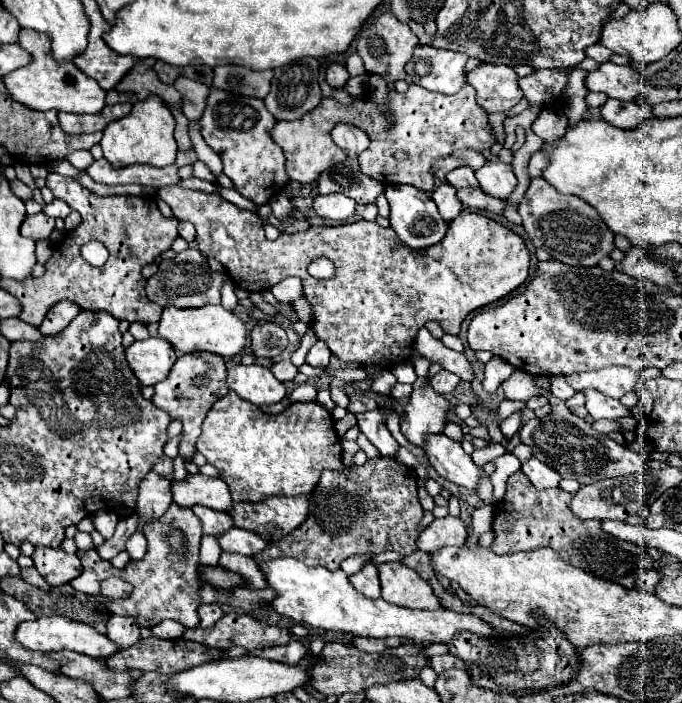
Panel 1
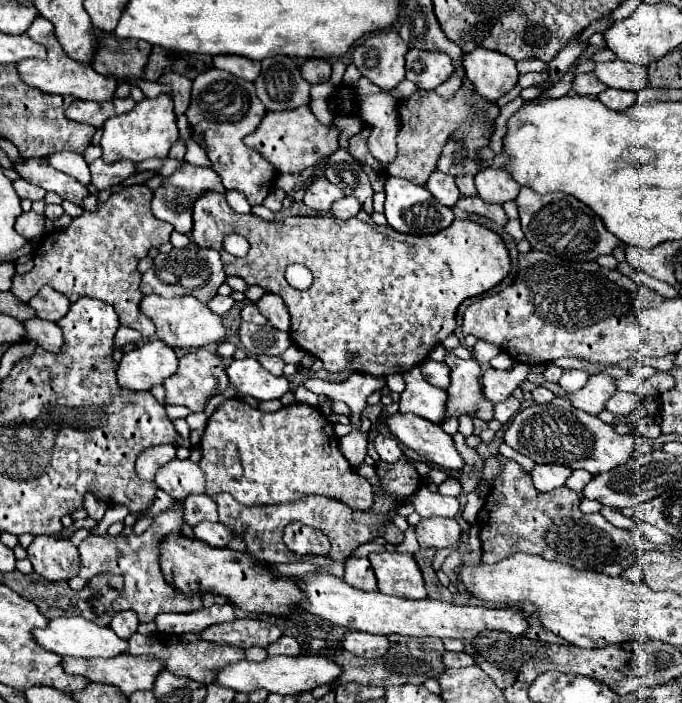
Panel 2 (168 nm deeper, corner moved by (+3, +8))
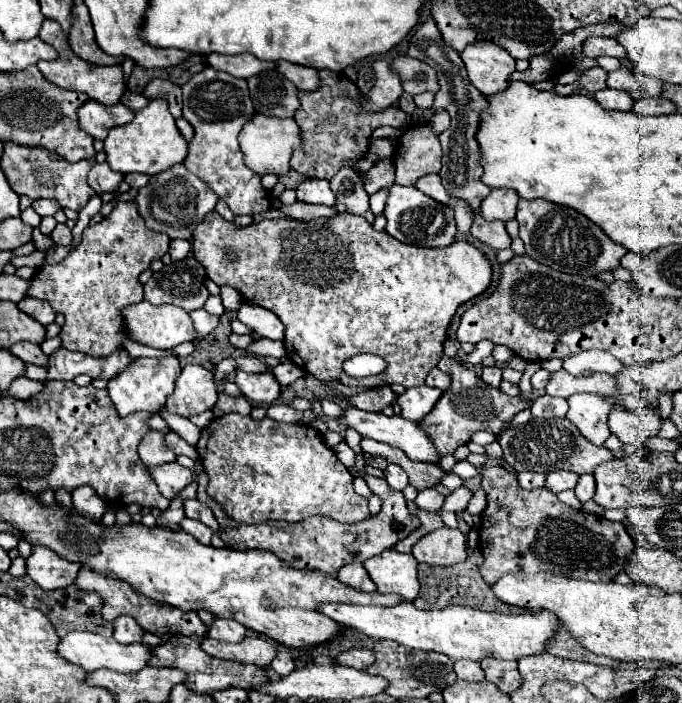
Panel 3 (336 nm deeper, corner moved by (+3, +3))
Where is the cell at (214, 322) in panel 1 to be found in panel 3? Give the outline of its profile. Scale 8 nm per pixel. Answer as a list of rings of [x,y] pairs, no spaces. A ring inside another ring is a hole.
[[[140,301],[136,305],[128,305],[122,309],[124,333],[136,343],[154,347],[154,349],[172,349],[184,341],[194,341],[194,327],[190,315],[176,305],[152,305],[148,301]]]

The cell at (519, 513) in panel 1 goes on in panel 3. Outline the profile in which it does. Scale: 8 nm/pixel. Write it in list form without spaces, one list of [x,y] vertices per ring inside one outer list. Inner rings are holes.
[[[500,465],[482,469],[482,489],[486,493],[486,509],[480,519],[480,551],[484,565],[482,579],[492,587],[506,573],[554,573],[560,577],[586,581],[612,581],[634,551],[634,541],[622,523],[604,517],[576,511],[558,501],[548,489],[522,489],[516,475],[510,475]]]

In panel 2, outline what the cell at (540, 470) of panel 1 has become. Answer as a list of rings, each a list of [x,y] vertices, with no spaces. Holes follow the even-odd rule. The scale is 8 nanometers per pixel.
[[[536,464],[530,474],[532,474],[534,486],[538,490],[550,492],[554,488],[564,486],[564,482],[572,474],[572,470],[566,466],[558,466],[558,464]]]

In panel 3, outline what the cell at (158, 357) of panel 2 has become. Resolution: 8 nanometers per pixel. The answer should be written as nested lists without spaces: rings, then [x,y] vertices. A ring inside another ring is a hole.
[[[138,357],[124,373],[120,373],[108,383],[108,395],[120,417],[136,411],[158,413],[164,407],[168,395],[174,391],[174,381],[178,379],[178,375],[180,375],[180,363],[176,357],[160,357],[160,359]]]

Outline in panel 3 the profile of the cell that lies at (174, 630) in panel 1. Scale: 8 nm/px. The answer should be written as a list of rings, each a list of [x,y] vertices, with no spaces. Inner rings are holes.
[[[214,619],[208,629],[208,637],[226,643],[240,643],[246,637],[246,629],[232,619]]]

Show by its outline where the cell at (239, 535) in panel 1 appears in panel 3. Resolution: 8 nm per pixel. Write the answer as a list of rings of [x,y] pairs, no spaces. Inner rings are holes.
[[[184,517],[182,521],[180,521],[180,529],[184,531],[184,533],[188,533],[188,535],[192,535],[192,537],[196,537],[200,543],[204,543],[204,545],[210,545],[210,539],[212,539],[212,529],[210,527],[206,527],[204,523],[200,523],[200,521],[194,521],[194,519],[188,519],[188,517]]]

